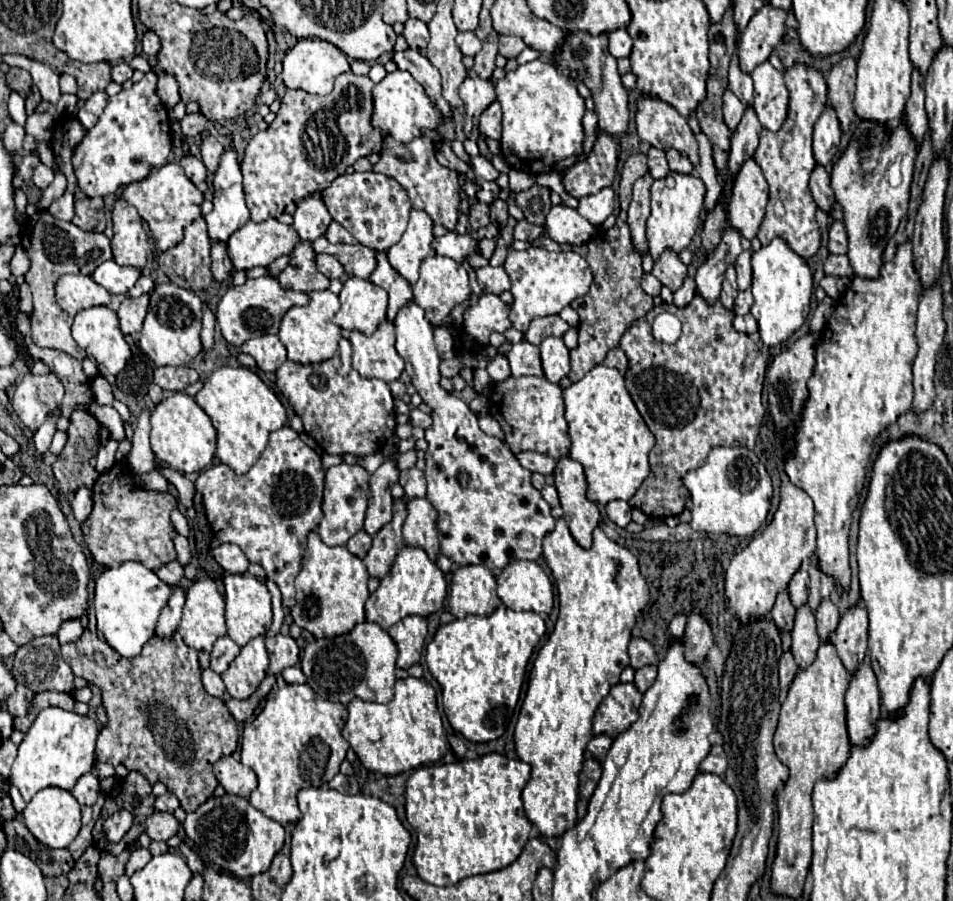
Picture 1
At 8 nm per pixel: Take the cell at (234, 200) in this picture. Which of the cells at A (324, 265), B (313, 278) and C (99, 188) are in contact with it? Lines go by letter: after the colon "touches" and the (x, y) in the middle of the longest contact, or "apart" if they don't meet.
A: apart
B: apart
C: apart

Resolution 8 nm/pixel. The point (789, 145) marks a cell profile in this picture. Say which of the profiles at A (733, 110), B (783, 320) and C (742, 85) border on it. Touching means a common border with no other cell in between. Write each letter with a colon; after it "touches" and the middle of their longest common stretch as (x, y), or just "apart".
A: apart
B: touches (789, 246)
C: apart

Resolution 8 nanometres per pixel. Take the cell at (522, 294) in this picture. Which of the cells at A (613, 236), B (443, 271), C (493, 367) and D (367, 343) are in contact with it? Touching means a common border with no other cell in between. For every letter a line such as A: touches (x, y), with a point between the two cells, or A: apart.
A: touches (591, 281)
B: apart
C: apart
D: apart

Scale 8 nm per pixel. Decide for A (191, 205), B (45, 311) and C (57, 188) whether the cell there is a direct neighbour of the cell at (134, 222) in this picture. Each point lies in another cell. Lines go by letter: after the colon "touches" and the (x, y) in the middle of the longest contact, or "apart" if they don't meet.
A: touches (140, 217)
B: touches (111, 249)
C: apart

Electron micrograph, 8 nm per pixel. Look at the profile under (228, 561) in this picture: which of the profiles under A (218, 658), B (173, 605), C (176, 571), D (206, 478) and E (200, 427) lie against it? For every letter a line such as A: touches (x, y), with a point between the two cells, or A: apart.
A: apart
B: apart
C: apart
D: touches (239, 548)
E: apart

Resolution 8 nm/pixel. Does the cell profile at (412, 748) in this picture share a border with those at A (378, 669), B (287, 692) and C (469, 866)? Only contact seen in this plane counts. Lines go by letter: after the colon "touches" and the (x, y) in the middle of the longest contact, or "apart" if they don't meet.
A: touches (374, 700)
B: touches (343, 727)
C: touches (423, 765)

